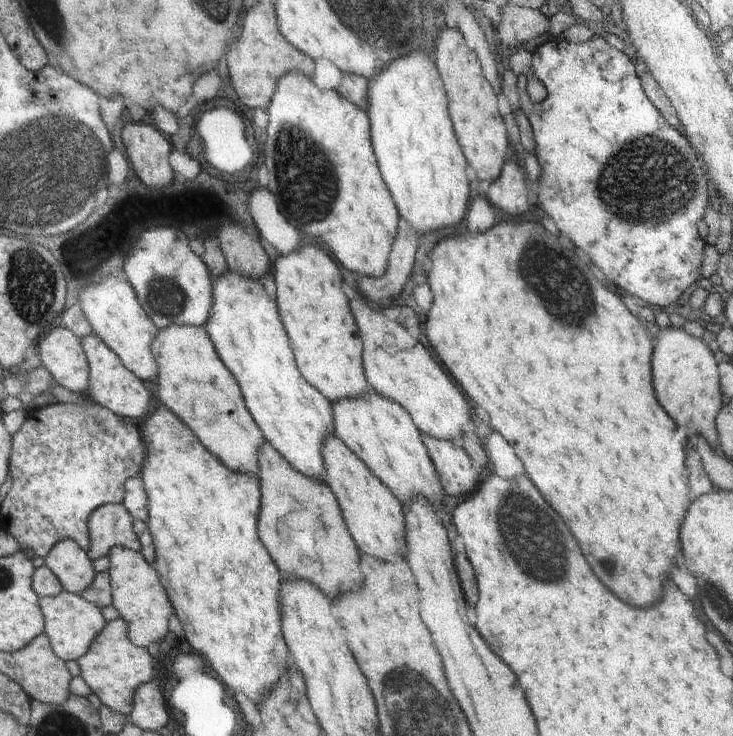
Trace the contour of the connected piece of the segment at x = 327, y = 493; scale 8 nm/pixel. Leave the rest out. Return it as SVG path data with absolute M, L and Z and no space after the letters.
M268 442L262 446L258 462L262 470L258 472L262 480L262 544L270 548L270 556L278 560L278 568L288 576L314 582L330 598L338 596L344 584L360 584L358 550L329 485L295 469Z

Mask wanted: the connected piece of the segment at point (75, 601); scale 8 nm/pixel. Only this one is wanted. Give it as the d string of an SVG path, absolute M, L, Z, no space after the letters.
M68 590L55 597L41 597L41 607L45 612L46 632L50 635L57 655L65 661L79 661L88 655L98 635L106 628L107 621L102 614L103 608Z

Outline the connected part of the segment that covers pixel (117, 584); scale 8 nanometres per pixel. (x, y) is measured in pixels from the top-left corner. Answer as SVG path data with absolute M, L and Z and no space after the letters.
M113 547L109 552L113 603L120 613L120 618L128 622L130 640L138 646L148 648L152 642L158 642L168 632L168 620L172 616L172 602L169 593L162 586L158 572L150 566L141 551L133 551L126 547Z

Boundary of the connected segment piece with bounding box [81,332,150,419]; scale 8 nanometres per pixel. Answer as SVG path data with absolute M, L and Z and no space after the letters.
M94 332L83 339L85 351L89 356L91 375L90 384L86 392L81 396L86 399L94 399L125 419L138 419L142 412L148 408L150 394L148 388L140 382L140 378L122 364L119 356L106 344L106 341Z

